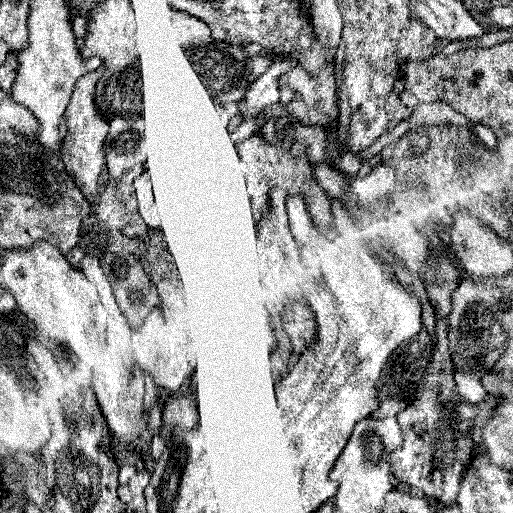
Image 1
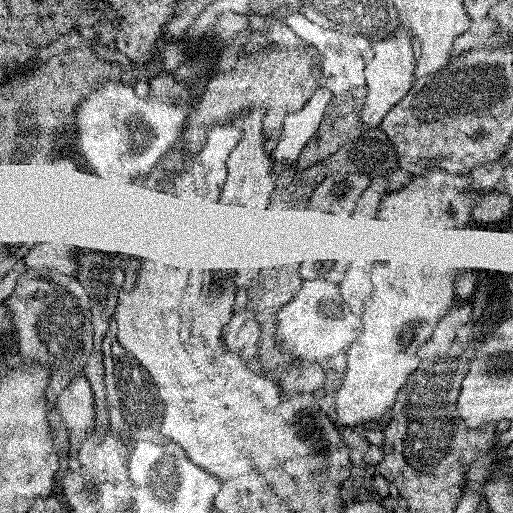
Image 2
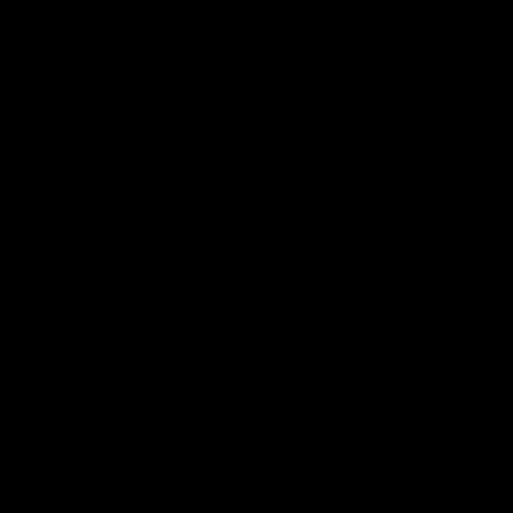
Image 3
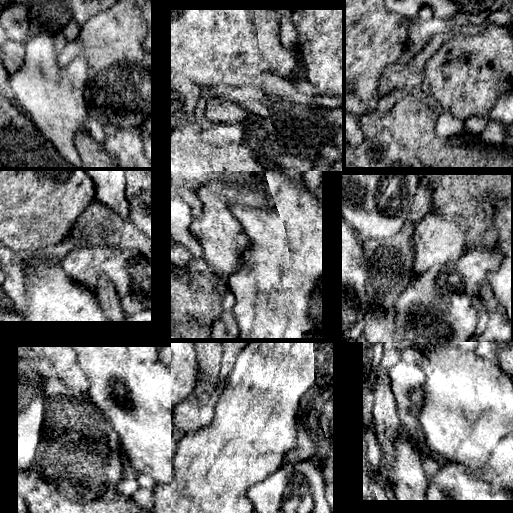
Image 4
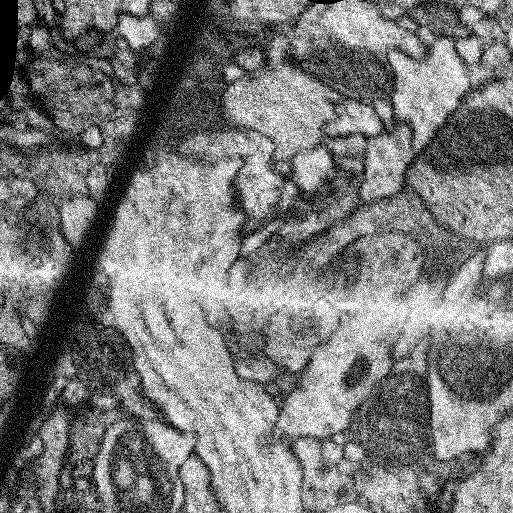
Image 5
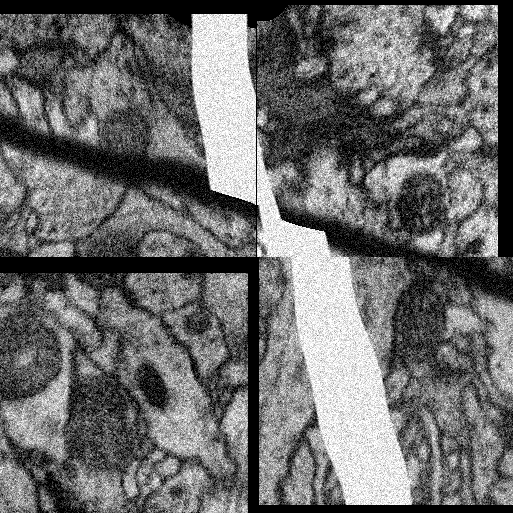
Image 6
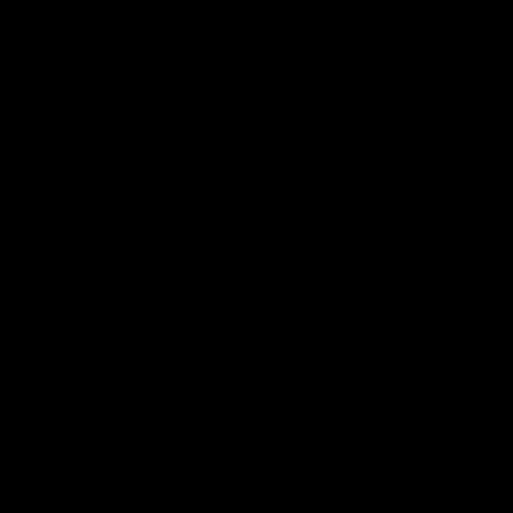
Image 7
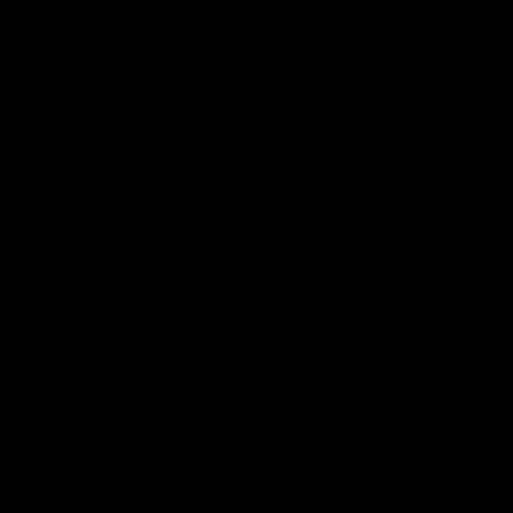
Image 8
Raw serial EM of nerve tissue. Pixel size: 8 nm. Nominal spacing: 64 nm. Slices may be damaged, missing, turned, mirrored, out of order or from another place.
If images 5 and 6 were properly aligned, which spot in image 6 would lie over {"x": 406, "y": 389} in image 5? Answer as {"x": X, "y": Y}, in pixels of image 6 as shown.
{"x": 88, "y": 388}

